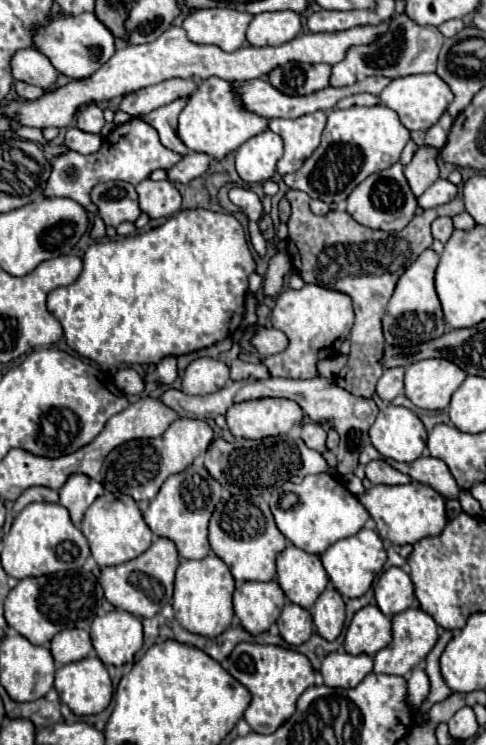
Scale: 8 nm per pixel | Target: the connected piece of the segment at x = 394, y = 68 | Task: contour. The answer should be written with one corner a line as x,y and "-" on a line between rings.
396,9
392,15
390,23
390,33
386,37
380,37
374,41
374,45
364,45
364,47
354,47
350,53
346,53
344,61
332,67
332,77
330,85
332,87
344,87
344,85
354,85
356,81
362,81
366,77
406,77
406,75
418,75
418,73
432,73
436,71
436,59
438,51
444,43
442,33
432,27
432,25
414,25
402,9

